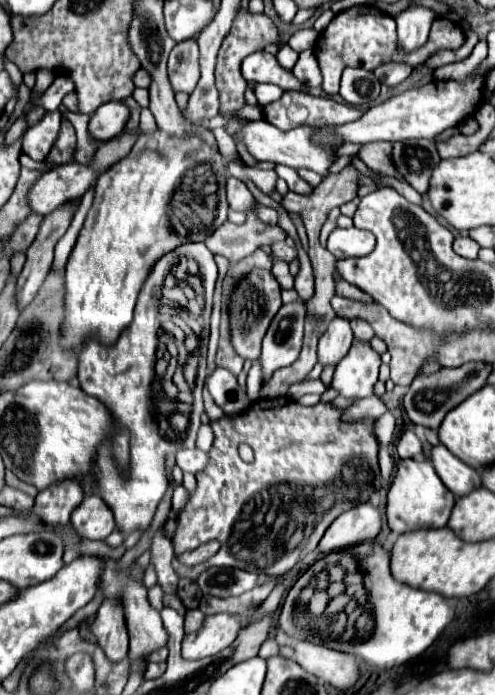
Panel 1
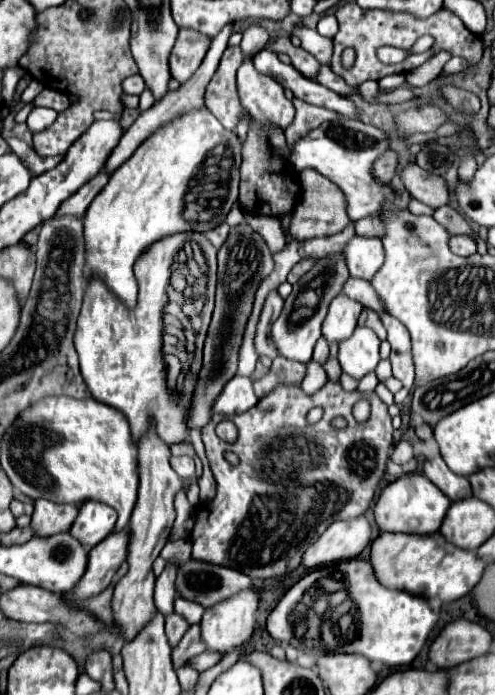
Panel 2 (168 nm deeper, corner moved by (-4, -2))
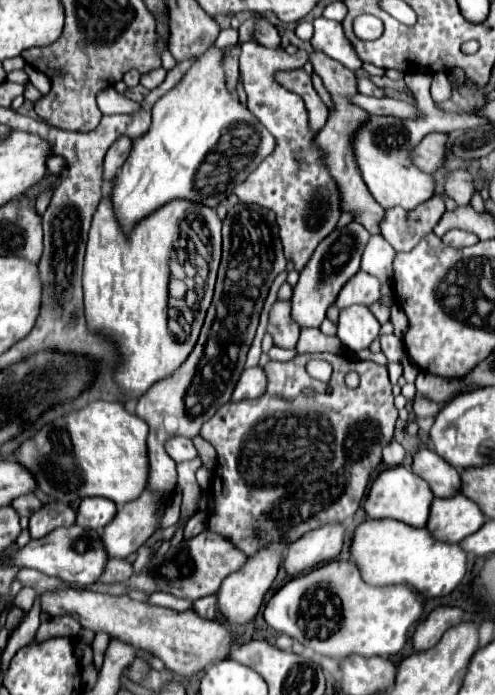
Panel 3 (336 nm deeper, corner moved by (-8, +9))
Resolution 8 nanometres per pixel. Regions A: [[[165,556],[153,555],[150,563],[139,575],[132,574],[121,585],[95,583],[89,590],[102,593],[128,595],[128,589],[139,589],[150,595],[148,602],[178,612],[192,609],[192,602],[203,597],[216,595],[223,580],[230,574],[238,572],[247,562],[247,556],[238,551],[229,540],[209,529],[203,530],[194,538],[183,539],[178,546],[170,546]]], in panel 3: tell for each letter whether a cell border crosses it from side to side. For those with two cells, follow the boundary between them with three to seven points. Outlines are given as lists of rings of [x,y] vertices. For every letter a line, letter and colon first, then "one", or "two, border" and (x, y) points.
A: two, border (150, 595), (154, 592), (167, 591), (174, 595), (182, 596), (191, 602)

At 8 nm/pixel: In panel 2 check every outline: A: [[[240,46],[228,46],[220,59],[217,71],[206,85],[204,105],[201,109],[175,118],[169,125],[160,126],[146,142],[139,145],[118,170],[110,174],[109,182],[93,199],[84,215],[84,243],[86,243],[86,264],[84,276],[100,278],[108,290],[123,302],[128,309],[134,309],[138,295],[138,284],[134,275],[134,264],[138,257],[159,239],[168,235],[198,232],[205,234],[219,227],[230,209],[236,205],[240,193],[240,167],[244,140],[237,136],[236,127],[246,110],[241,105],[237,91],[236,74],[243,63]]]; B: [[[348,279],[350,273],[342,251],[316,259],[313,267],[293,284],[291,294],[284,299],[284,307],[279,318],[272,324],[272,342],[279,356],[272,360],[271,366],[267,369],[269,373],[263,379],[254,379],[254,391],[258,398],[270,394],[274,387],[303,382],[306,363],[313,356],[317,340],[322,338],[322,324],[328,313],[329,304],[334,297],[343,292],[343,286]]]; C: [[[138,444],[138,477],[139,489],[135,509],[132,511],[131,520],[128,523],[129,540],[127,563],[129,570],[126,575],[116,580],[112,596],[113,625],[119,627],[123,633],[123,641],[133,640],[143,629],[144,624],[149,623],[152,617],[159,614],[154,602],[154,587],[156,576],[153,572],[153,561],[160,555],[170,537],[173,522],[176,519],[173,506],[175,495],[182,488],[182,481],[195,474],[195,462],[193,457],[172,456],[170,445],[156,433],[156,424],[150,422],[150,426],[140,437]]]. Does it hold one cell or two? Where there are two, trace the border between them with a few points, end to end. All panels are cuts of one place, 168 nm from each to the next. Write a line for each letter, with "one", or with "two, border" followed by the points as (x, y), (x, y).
A: two, border (204, 103), (207, 109), (227, 129), (234, 132)
B: two, border (279, 356), (282, 355), (299, 360), (305, 364)
C: two, border (171, 455), (169, 464), (182, 480)

